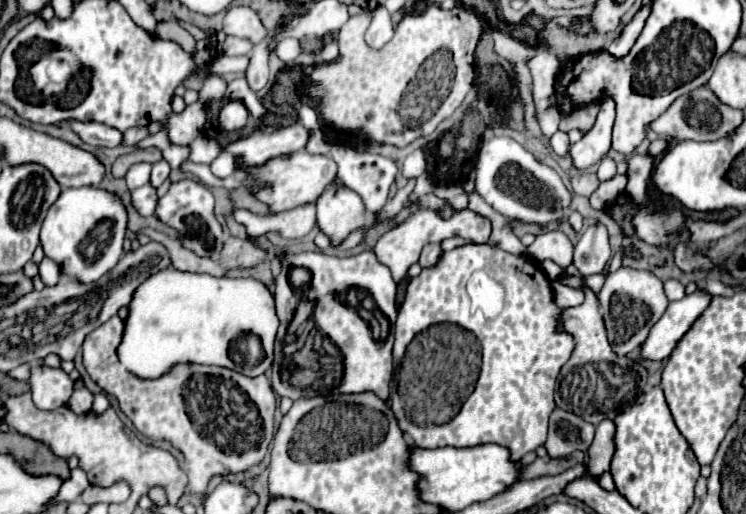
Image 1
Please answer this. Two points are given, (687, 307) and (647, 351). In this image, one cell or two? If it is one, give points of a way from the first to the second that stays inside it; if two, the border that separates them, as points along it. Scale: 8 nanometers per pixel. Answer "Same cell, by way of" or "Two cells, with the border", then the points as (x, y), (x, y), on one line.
Same cell, by way of (682, 325)

